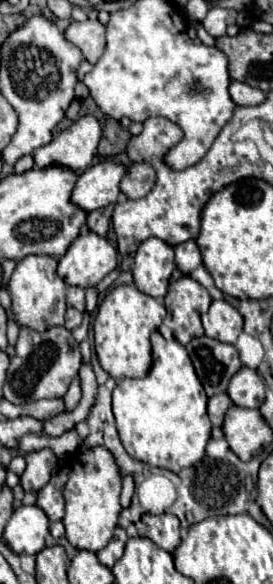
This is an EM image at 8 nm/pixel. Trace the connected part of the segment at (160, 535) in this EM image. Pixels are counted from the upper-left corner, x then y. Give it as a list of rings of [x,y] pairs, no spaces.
[[[145,514],[135,526],[139,536],[151,538],[159,548],[167,552],[173,552],[181,543],[180,521],[173,514]]]

